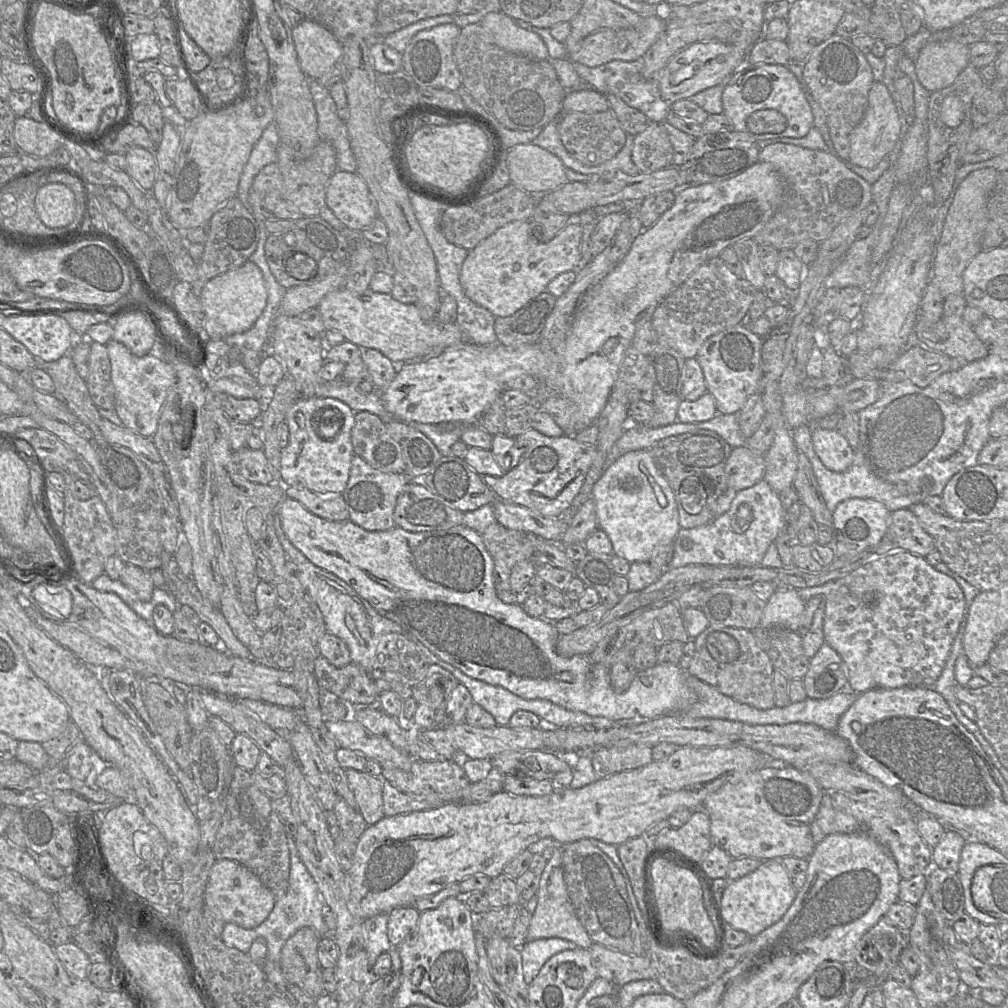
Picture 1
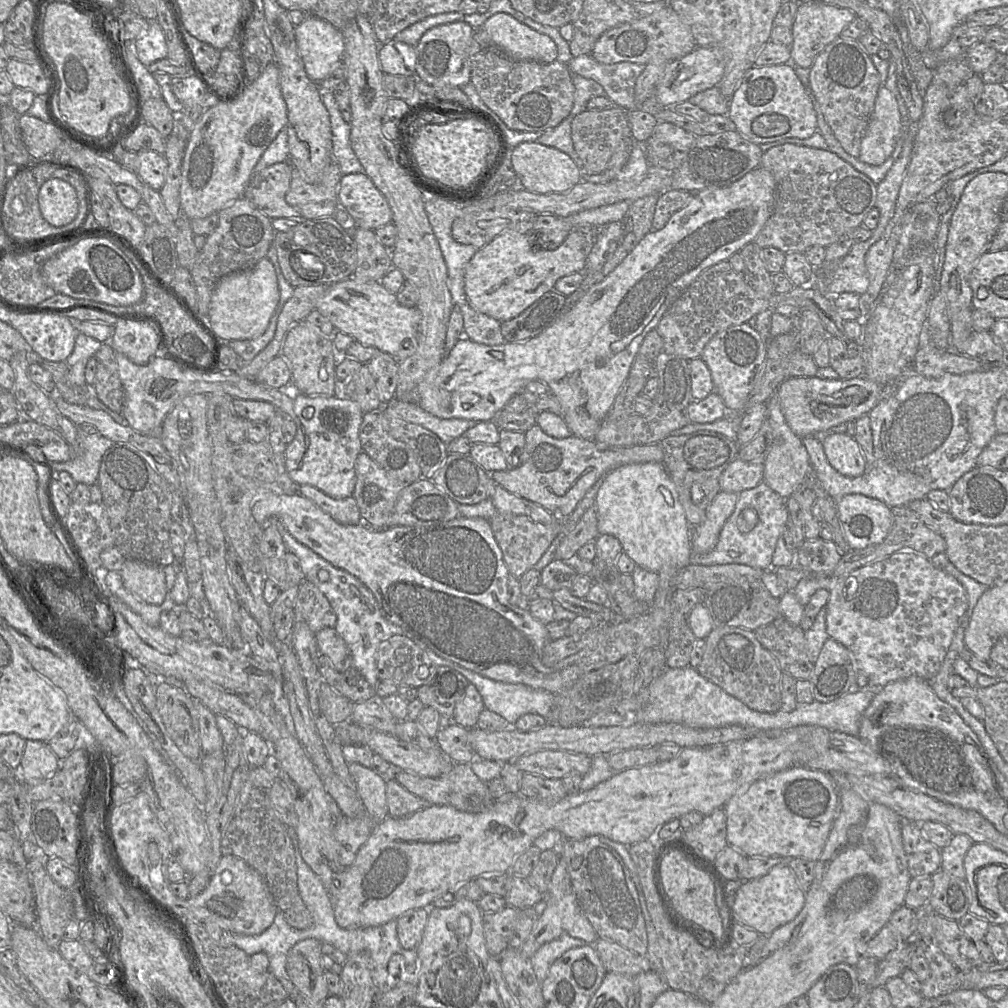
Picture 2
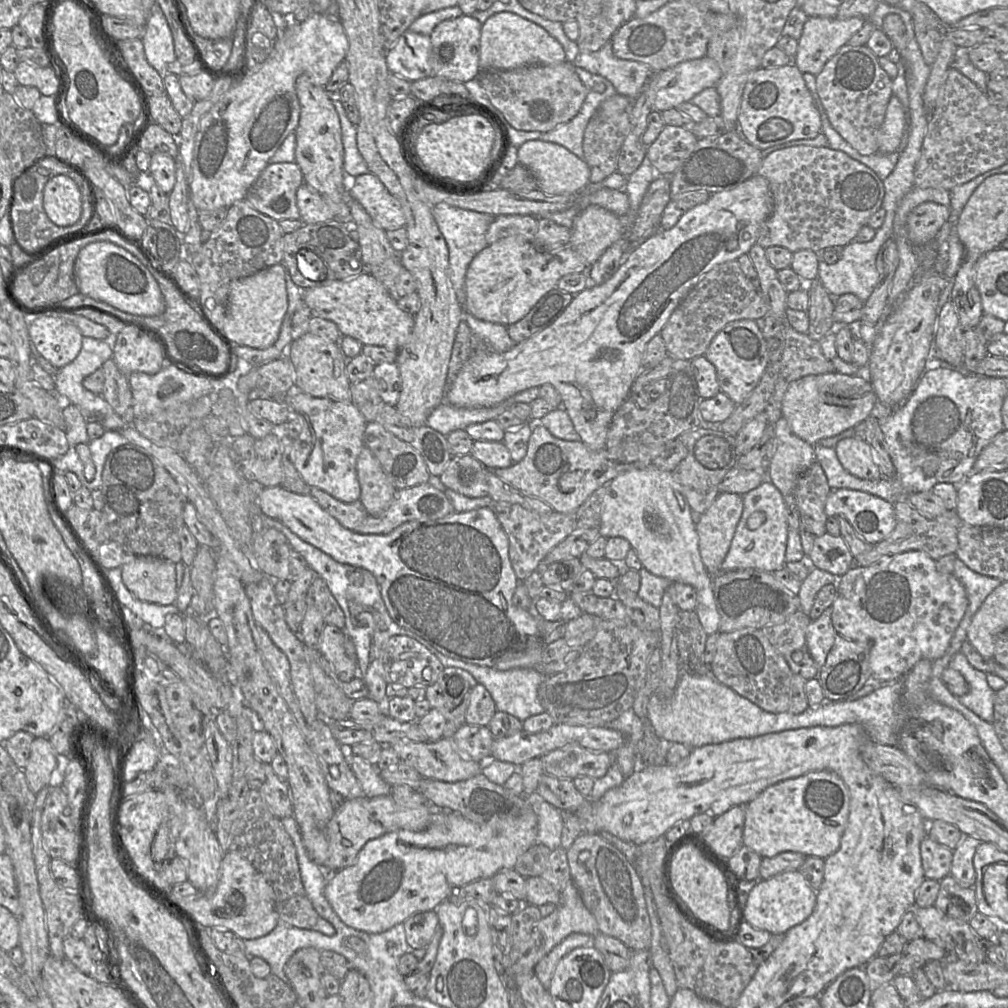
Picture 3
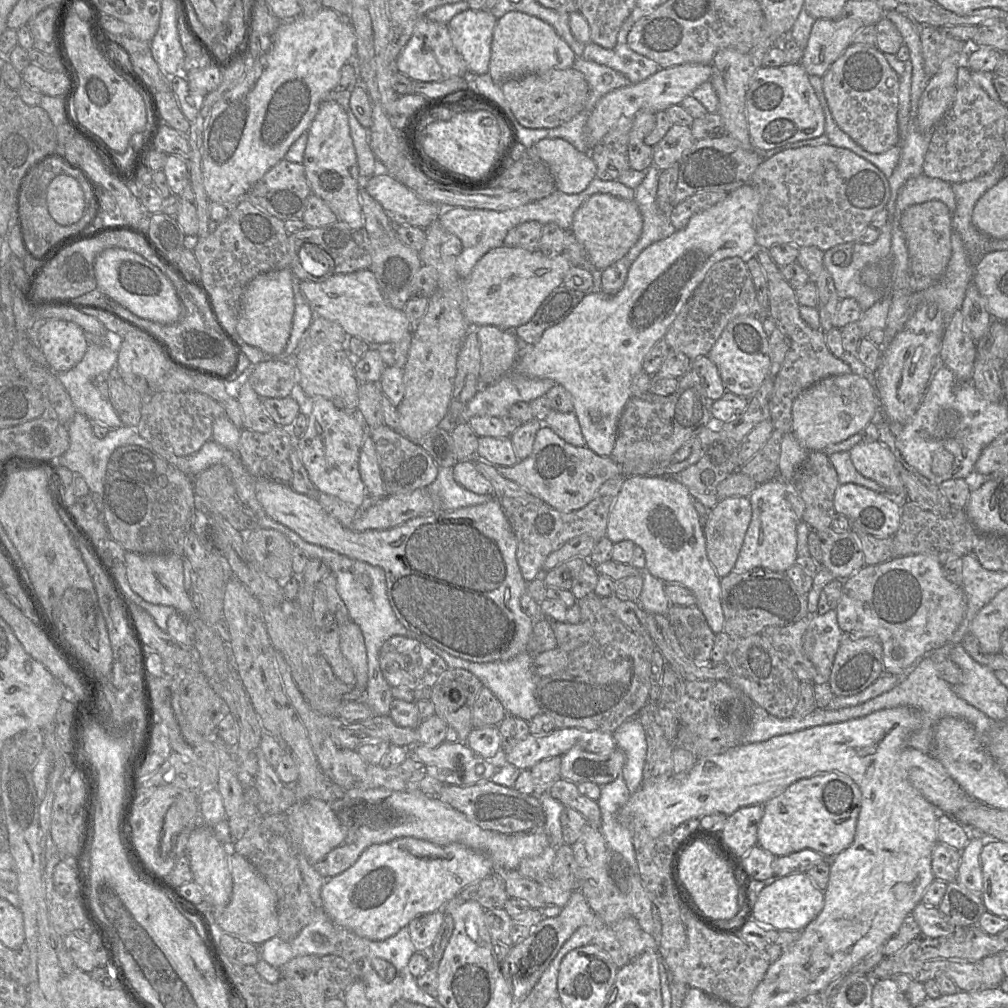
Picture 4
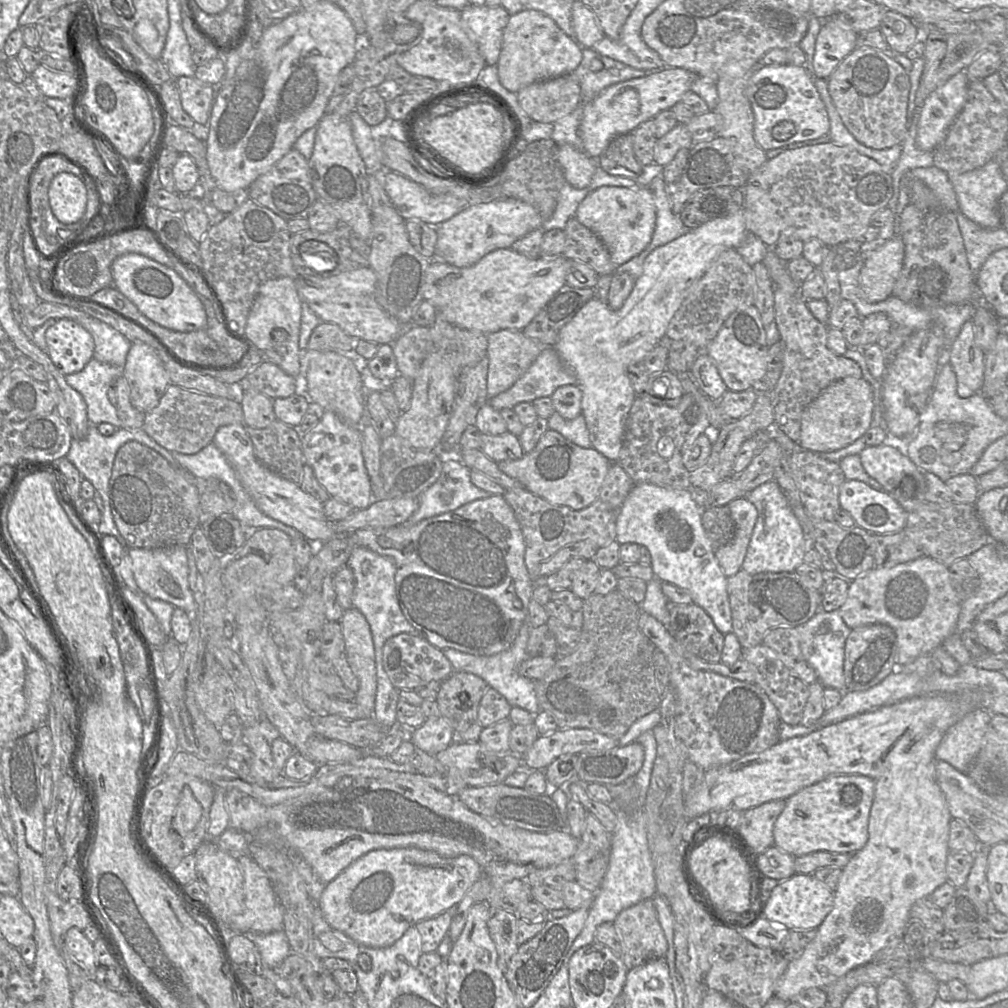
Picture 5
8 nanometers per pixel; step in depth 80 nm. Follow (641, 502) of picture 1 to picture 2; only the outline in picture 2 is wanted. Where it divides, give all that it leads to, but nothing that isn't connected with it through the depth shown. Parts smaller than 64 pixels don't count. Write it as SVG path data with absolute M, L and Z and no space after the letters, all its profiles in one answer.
M662 463L628 464L607 473L595 497L595 510L599 534L616 537L622 545L622 553L628 555L637 566L658 573L664 567L681 569L691 564L691 525L686 519L676 486Z

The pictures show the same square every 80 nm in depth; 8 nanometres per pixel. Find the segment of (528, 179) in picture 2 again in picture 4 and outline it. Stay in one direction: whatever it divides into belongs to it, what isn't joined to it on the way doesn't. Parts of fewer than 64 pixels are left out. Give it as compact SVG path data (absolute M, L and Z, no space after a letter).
M544 138L533 145L535 153L547 164L556 189L578 194L596 177L596 165L590 153L578 151L561 138Z

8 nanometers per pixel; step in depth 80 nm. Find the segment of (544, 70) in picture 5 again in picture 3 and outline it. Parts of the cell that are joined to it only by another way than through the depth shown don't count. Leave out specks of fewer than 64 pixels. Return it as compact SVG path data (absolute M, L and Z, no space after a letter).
M499 12L489 17L481 28L480 71L500 71L529 65L554 65L565 62L562 45L538 24L513 12Z

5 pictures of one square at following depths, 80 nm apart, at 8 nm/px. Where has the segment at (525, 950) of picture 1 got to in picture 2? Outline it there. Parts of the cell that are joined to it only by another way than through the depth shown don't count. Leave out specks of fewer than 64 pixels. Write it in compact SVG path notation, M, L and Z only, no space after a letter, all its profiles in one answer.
M568 935L560 936L542 945L529 959L538 981L541 983L545 980L549 968L561 955L573 948L579 948L585 945L588 944Z

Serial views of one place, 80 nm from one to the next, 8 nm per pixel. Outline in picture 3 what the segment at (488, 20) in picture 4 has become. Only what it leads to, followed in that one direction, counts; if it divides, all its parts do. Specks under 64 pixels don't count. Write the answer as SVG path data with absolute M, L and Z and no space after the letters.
M472 15L461 16L440 22L429 35L429 64L431 76L444 77L465 83L475 79L480 72L480 38L482 23Z

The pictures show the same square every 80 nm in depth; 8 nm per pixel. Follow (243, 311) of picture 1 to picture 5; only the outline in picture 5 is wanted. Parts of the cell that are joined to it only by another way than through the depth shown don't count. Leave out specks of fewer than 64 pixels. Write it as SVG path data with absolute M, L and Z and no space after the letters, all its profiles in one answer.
M290 277L268 280L257 291L244 333L250 344L254 344L268 360L293 377L301 370L302 350L299 347L301 313L301 299L295 280Z

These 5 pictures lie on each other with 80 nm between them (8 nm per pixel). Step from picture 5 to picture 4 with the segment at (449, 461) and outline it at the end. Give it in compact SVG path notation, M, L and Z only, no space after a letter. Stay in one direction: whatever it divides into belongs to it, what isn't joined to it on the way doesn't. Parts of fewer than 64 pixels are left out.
M441 467L436 479L426 489L439 501L441 510L455 510L462 507L482 504L494 498L494 495L479 495L460 484L453 477L453 467Z

